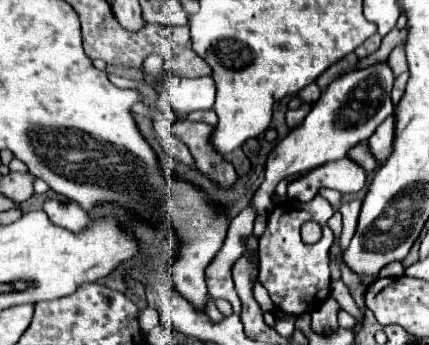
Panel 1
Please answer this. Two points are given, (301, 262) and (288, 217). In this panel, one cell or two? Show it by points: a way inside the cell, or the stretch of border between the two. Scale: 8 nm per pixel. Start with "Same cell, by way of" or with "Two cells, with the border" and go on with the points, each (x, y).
Same cell, by way of (296, 255)

